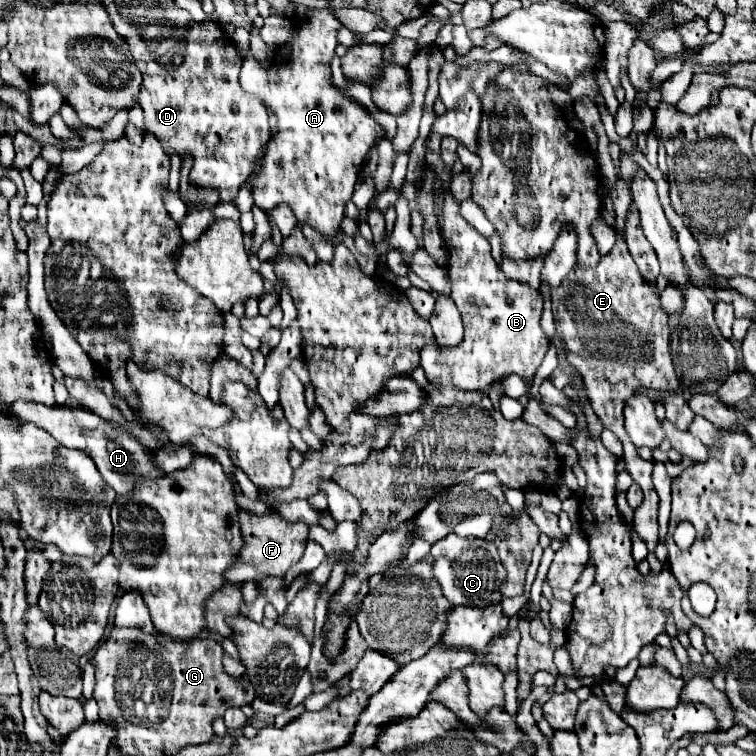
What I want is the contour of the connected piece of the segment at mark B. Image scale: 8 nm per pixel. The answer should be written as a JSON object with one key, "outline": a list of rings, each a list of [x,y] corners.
{"outline":[[[435,180],[435,200],[445,200],[439,232],[449,254],[447,272],[451,280],[451,298],[457,302],[461,312],[465,338],[455,348],[441,348],[436,342],[426,344],[421,348],[421,368],[431,384],[451,384],[483,393],[488,391],[493,381],[507,378],[509,374],[517,374],[523,380],[533,382],[533,376],[549,350],[549,338],[539,324],[543,314],[543,298],[529,284],[509,280],[501,272],[499,264],[491,256],[487,238],[463,220],[459,214],[459,204],[451,192],[439,194],[439,188],[441,182]]]}

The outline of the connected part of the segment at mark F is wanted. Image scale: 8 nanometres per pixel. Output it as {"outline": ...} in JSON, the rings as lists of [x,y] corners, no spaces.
{"outline":[[[271,510],[263,516],[251,514],[251,512],[239,512],[239,526],[241,526],[241,536],[243,536],[243,548],[237,554],[239,562],[243,564],[253,564],[261,570],[263,576],[285,576],[285,572],[301,560],[309,536],[309,526],[301,522],[287,522],[281,518],[279,512]]]}

